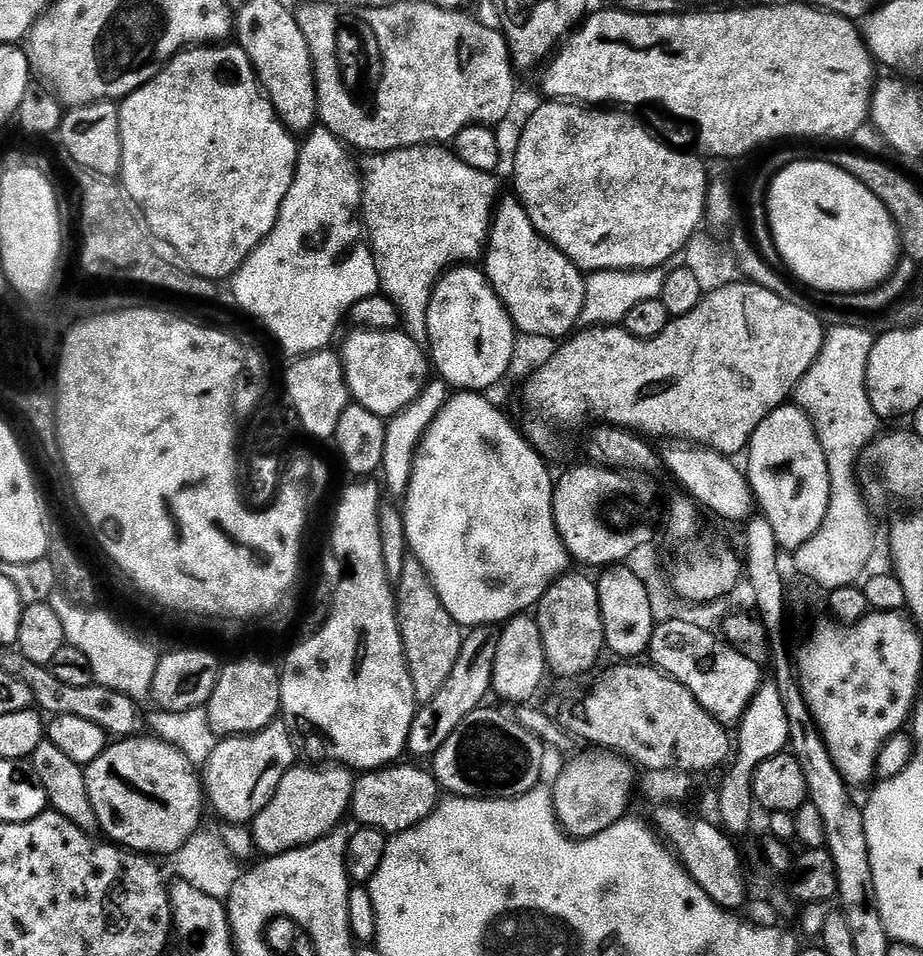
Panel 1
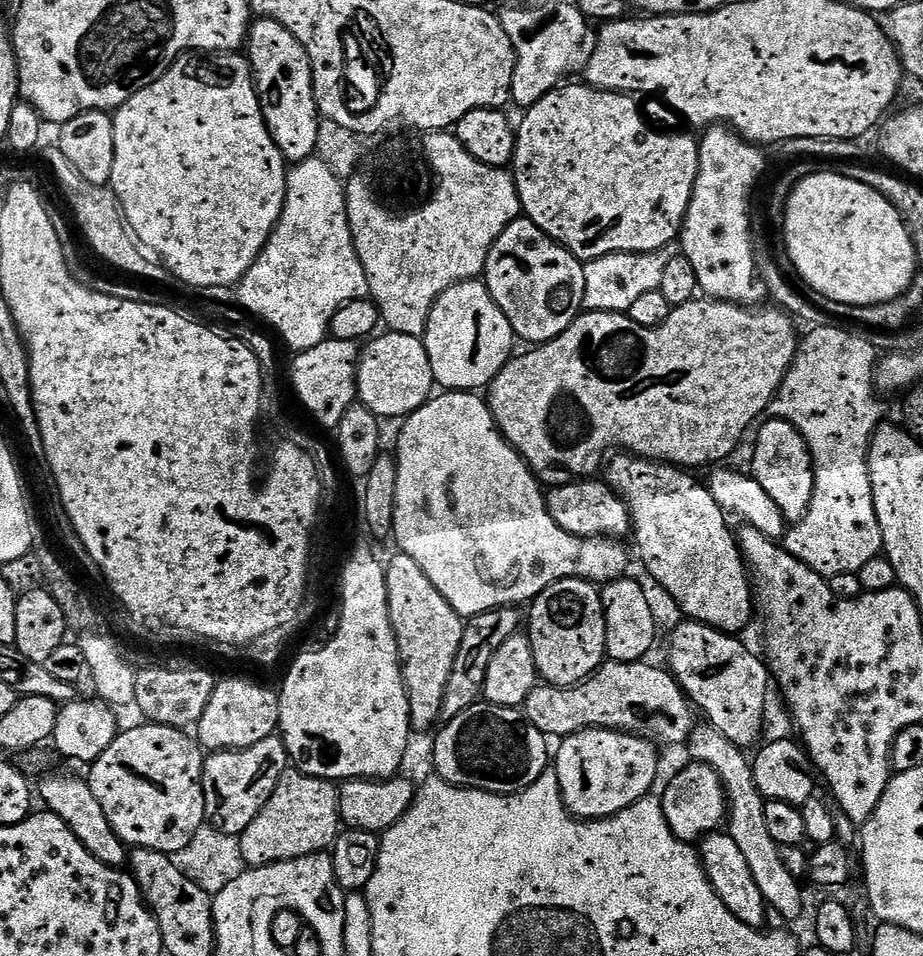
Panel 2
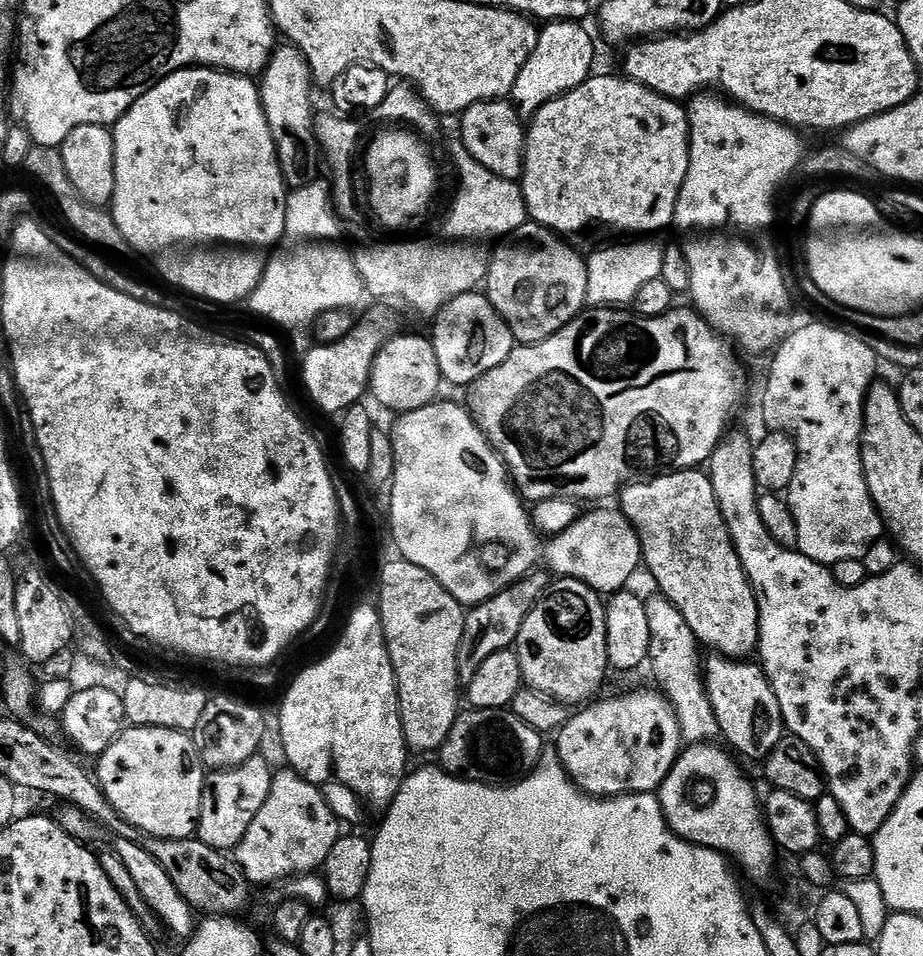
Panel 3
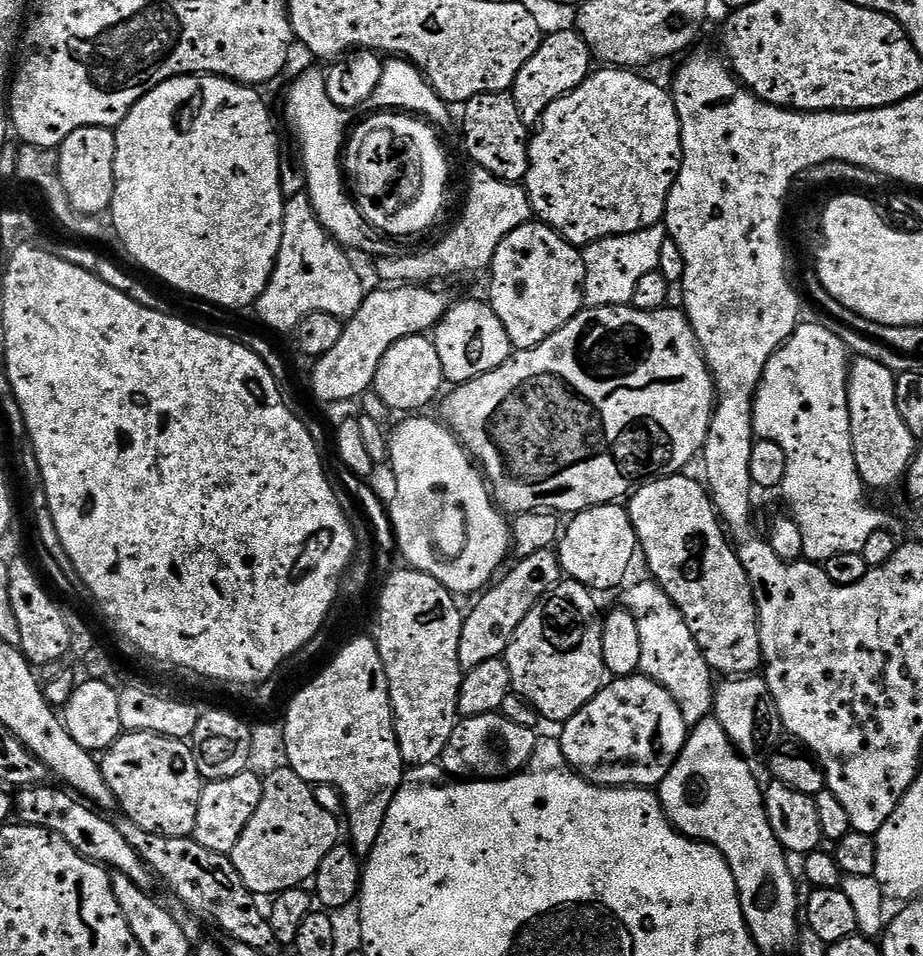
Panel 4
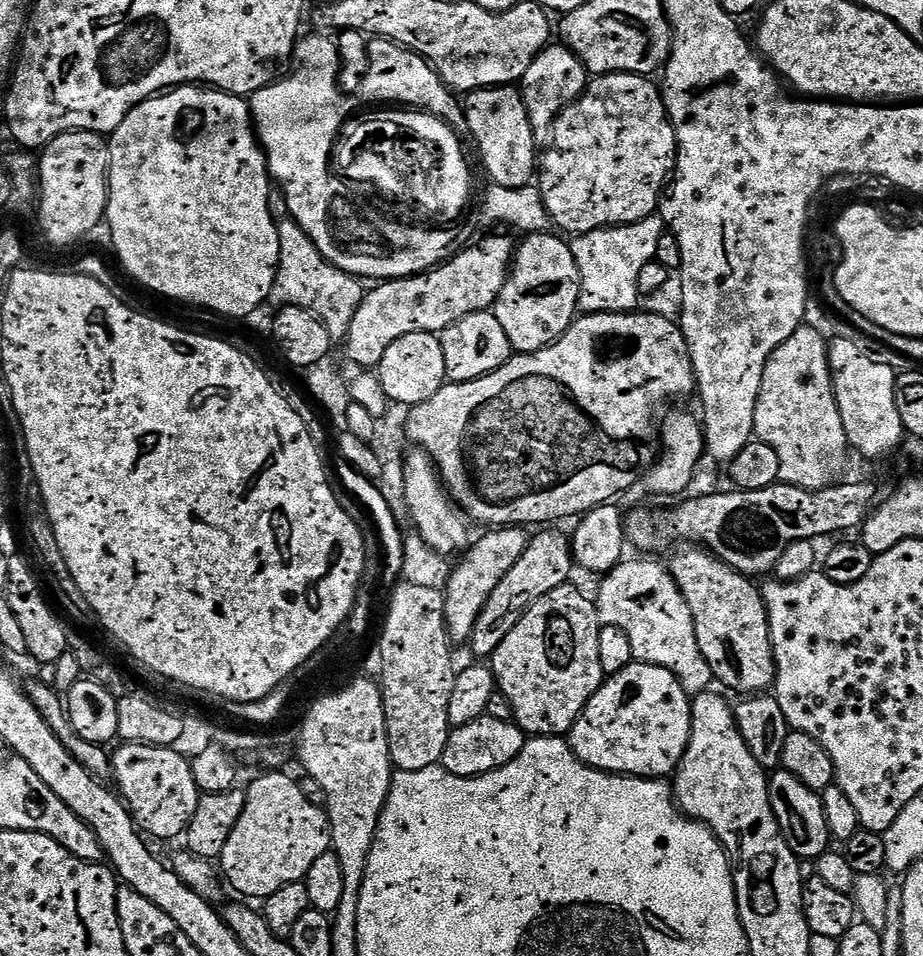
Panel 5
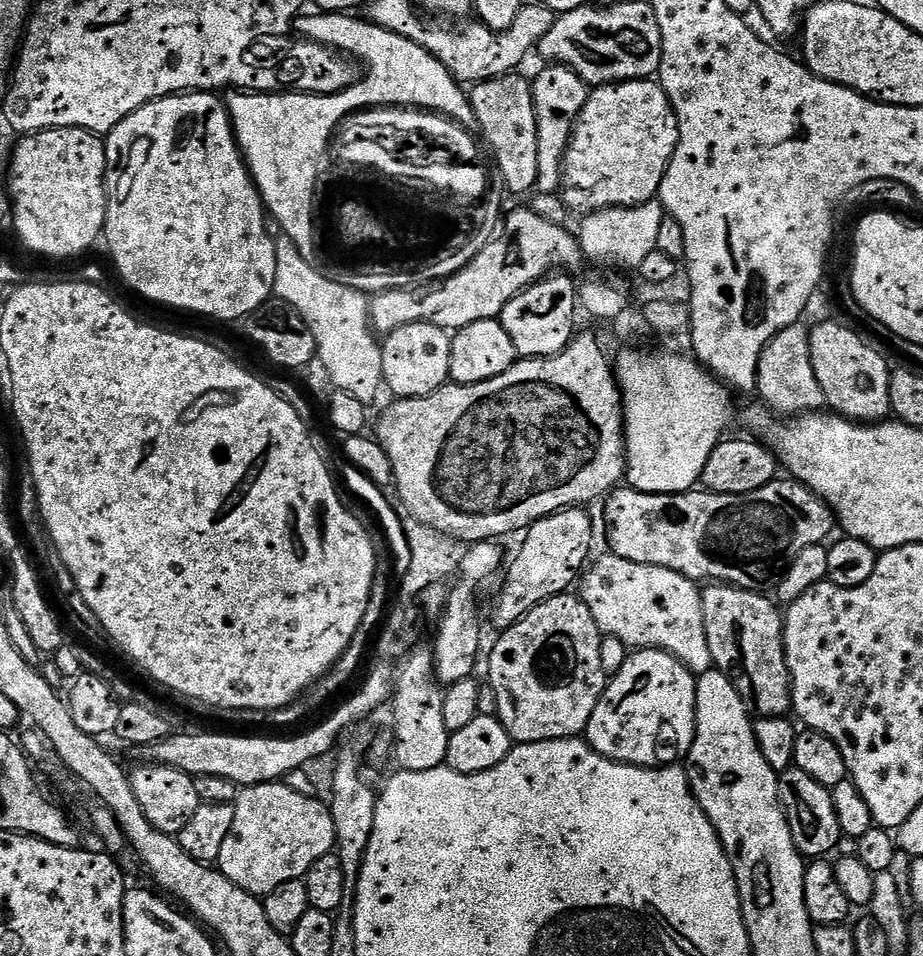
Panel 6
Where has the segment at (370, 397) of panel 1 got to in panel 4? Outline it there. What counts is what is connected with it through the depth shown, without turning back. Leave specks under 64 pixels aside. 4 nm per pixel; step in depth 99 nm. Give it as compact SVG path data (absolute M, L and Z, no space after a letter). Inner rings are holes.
M427 335L402 338L382 354L382 362L378 362L378 374L374 391L392 412L404 411L416 414L424 408L436 395L441 395L440 387L445 387L442 361L438 359L435 343Z

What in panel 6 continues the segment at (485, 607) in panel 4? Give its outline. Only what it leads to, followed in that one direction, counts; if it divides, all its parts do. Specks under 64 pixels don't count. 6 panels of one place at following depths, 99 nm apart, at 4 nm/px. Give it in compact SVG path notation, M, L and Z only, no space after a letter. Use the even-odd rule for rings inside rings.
M580 506L563 508L561 512L534 522L523 533L524 541L521 542L512 565L511 560L507 565L508 573L507 568L503 573L504 585L492 608L492 624L497 633L514 626L527 612L534 610L534 606L555 596L565 595L571 589L568 587L581 579L589 563L588 555L592 552L592 520L584 512L587 511Z

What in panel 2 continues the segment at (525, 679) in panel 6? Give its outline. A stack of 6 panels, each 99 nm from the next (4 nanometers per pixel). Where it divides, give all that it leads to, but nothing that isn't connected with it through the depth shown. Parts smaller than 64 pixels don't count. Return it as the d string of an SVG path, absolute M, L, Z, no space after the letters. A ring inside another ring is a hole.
M559 580L531 601L532 613L526 616L526 635L539 679L556 688L581 684L605 663L606 618L604 597L597 585L589 580Z

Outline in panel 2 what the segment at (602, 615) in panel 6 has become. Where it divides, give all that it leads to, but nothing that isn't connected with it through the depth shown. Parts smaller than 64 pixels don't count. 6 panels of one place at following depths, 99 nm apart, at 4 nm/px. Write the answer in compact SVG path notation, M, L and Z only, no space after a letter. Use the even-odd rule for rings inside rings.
M711 726L693 727L688 738L686 751L697 764L710 766L718 774L728 798L728 814L726 831L738 842L746 862L750 866L750 874L754 874L754 882L758 882L758 890L762 890L765 904L779 911L787 920L794 922L804 912L804 892L800 889L801 881L786 866L782 866L780 845L770 838L770 829L766 826L766 803L763 794L757 788L752 777L751 759L737 746L730 742L718 729Z

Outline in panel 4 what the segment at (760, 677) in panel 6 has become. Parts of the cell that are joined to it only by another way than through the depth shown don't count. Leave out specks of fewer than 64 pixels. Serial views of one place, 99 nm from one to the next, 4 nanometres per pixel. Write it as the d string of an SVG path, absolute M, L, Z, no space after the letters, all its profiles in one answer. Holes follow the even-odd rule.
M664 474L640 485L627 497L628 517L636 531L642 560L644 556L652 571L651 579L672 599L674 606L678 606L682 618L686 618L686 626L690 626L690 634L694 634L694 642L698 642L713 673L720 675L721 672L724 678L751 676L762 664L756 599L746 578L746 570L726 535L725 525L716 515L712 497L707 487L697 480L691 480L688 474Z

